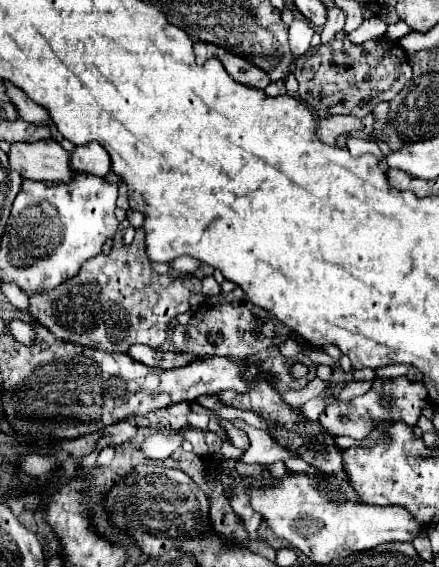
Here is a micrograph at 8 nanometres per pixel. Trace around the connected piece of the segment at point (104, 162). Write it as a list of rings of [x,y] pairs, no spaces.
[[[88,142],[84,146],[76,146],[70,156],[70,166],[76,172],[106,176],[110,172],[110,156],[98,142]]]

